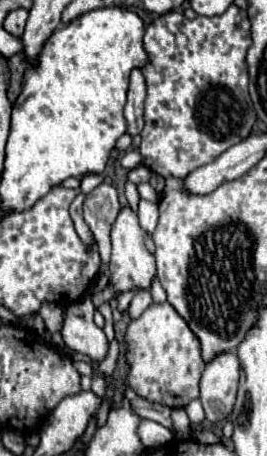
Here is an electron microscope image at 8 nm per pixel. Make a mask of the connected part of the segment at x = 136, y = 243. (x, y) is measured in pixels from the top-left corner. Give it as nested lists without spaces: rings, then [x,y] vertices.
[[[124,207],[118,213],[118,217],[116,217],[116,221],[112,225],[112,233],[110,233],[110,237],[112,237],[112,259],[110,259],[112,277],[110,277],[110,285],[102,293],[98,293],[94,297],[94,305],[96,307],[100,303],[104,303],[104,301],[110,301],[118,293],[126,293],[130,289],[142,289],[142,291],[148,291],[150,289],[150,285],[152,285],[152,281],[156,277],[156,259],[146,249],[144,235],[146,233],[144,233],[144,229],[138,223],[136,213],[130,207]]]

